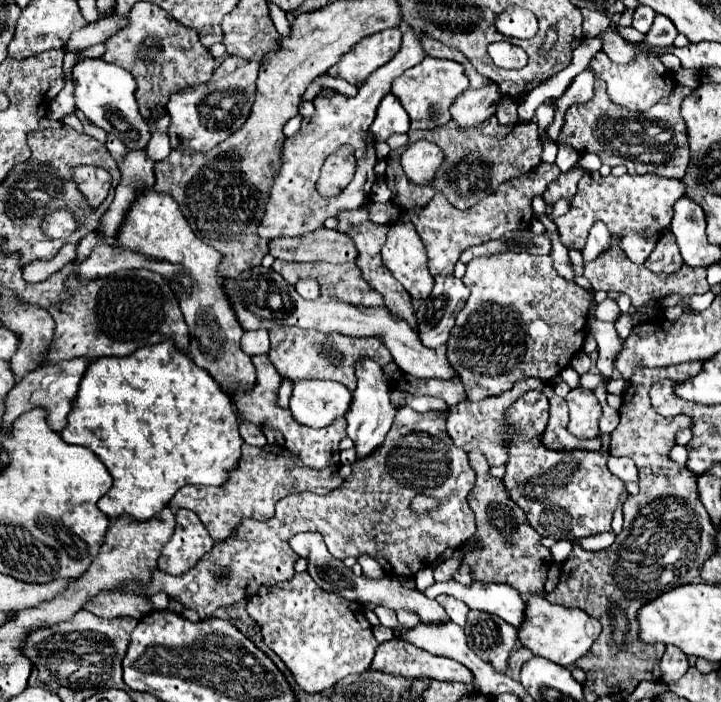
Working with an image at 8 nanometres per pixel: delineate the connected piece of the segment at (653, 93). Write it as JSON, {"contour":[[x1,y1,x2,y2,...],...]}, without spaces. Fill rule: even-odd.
{"contour":[[599,51,589,61,589,69,595,73,595,77,601,77,607,83,609,99,613,103,627,107,627,109,633,109,633,111,647,111,649,107,653,107,657,103,657,99,671,93,673,77,669,75,669,71,659,73,657,67,663,67,663,63,655,55,635,55,633,63,621,65,621,63,613,63,603,51]]}

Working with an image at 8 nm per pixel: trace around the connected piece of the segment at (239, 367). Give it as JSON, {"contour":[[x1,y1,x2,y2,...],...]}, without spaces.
{"contour":[[147,187,147,191,139,191,139,199,131,203,129,215,125,215,125,221,119,227,117,241,123,249,131,249,155,259,165,259,169,263,179,263,189,271,189,275,195,279,193,291,187,295,177,283,173,285,173,289,179,295,185,321,189,321,189,355,193,363,215,377,219,387,227,391,229,397,235,397,235,393,239,391,251,391,255,383,255,367,251,363,251,357,239,347,243,329,237,323,235,311,223,291,223,279,217,275,221,253,213,247,207,247,193,235,177,201,171,195,159,193,151,187]]}

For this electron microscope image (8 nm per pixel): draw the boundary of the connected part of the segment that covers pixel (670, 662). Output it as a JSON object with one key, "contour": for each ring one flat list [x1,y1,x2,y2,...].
{"contour":[[669,645,665,649,665,655,661,659,661,671,663,671,663,681,665,683,671,683,679,677,683,677,689,669,689,661,687,661,687,655,679,649,679,647,673,647]]}

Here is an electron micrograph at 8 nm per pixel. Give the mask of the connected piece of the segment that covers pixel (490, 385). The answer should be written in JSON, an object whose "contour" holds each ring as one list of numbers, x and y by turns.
{"contour":[[509,251,501,255,475,257,467,263,463,283,469,287,471,297,455,319,455,327,451,329,451,337,447,341,447,357,459,373,469,401,503,395,519,379,527,377,551,381,581,351,591,295,589,291,577,287,573,281,563,279,555,271,553,259,549,255]]}

